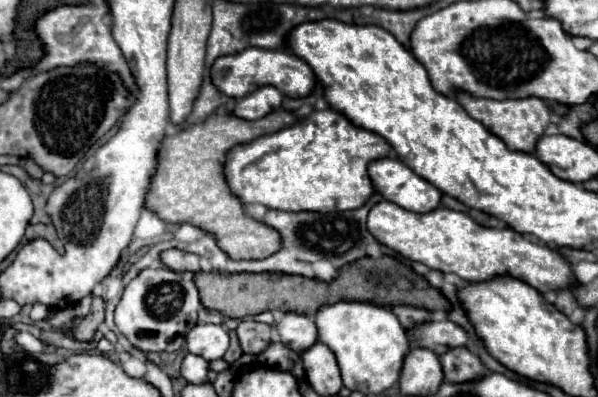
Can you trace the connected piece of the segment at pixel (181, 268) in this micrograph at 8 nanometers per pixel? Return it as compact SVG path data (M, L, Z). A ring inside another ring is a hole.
M166 250L160 254L162 262L170 268L170 270L176 270L176 272L190 272L190 274L196 274L200 272L200 256L196 254L188 254L188 252L182 252L182 250Z

